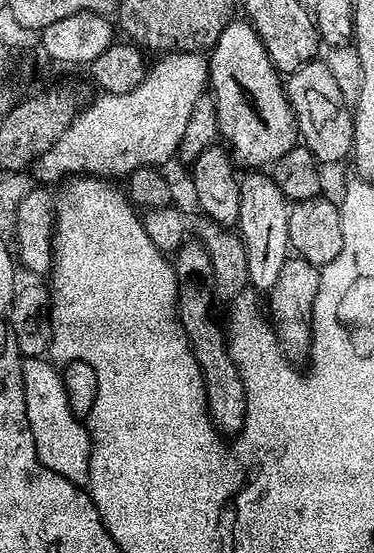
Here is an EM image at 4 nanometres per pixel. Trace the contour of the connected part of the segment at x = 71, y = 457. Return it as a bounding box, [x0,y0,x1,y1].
[21,357,92,487]

